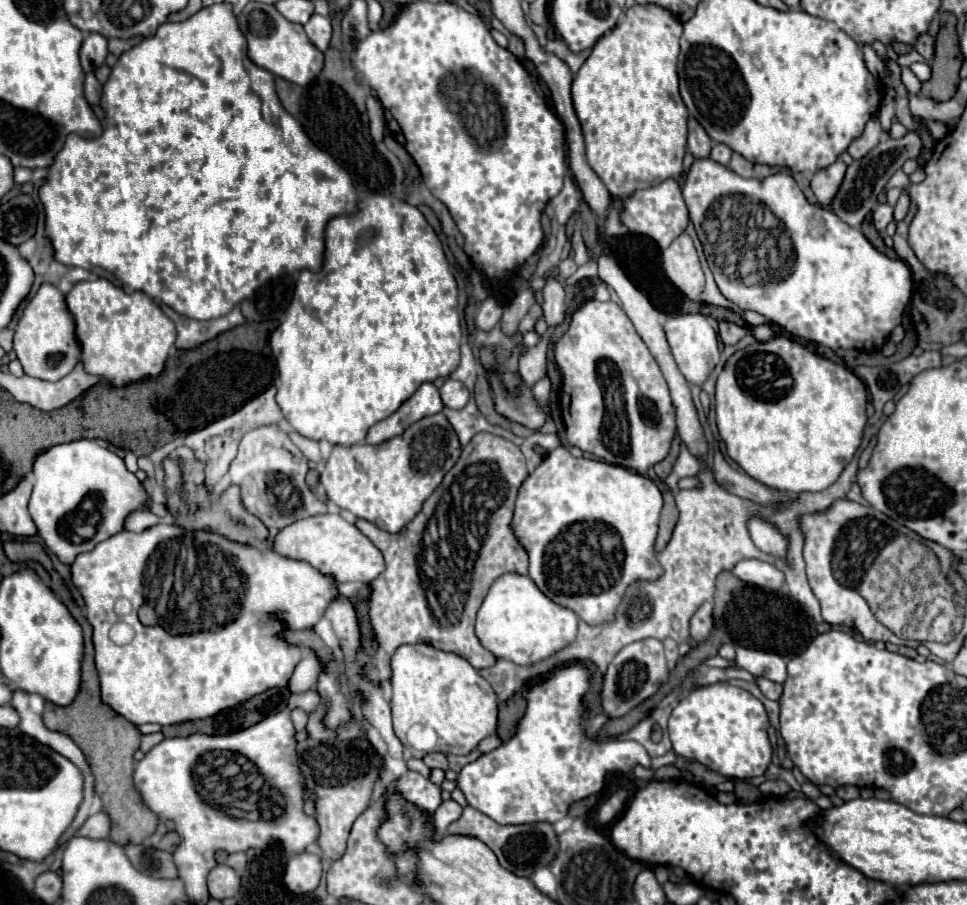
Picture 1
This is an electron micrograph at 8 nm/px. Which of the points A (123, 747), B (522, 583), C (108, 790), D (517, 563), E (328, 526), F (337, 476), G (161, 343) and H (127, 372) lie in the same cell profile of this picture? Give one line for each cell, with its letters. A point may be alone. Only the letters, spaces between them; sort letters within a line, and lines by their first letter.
A C
B
D
E
F
G H

